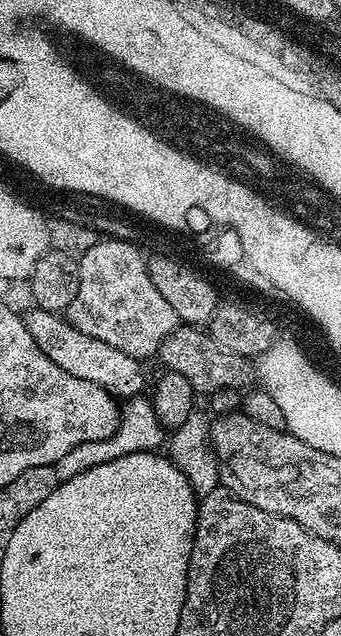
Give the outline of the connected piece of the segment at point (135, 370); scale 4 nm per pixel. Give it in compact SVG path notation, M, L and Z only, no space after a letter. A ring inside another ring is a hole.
M32 307L30 311L31 313L26 313L25 319L29 334L33 334L33 342L37 342L45 358L57 362L61 370L73 374L73 378L85 378L101 386L116 398L122 398L122 396L132 398L144 391L142 368L144 365L138 359L97 338L90 337L89 334L82 333L62 315L36 307Z

